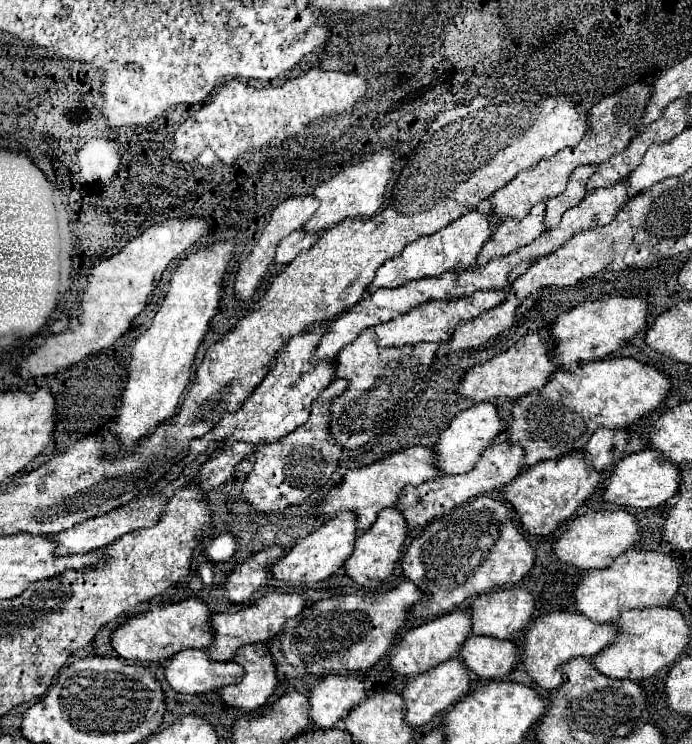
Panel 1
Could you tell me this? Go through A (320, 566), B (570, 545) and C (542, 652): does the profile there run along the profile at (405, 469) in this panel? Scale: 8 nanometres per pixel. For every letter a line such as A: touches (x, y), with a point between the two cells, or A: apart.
A: touches (349, 511)
B: apart
C: apart

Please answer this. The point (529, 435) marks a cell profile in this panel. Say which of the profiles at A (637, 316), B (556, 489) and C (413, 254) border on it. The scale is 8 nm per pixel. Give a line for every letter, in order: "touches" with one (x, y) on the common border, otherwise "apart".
A: touches (597, 360)
B: touches (556, 457)
C: apart

